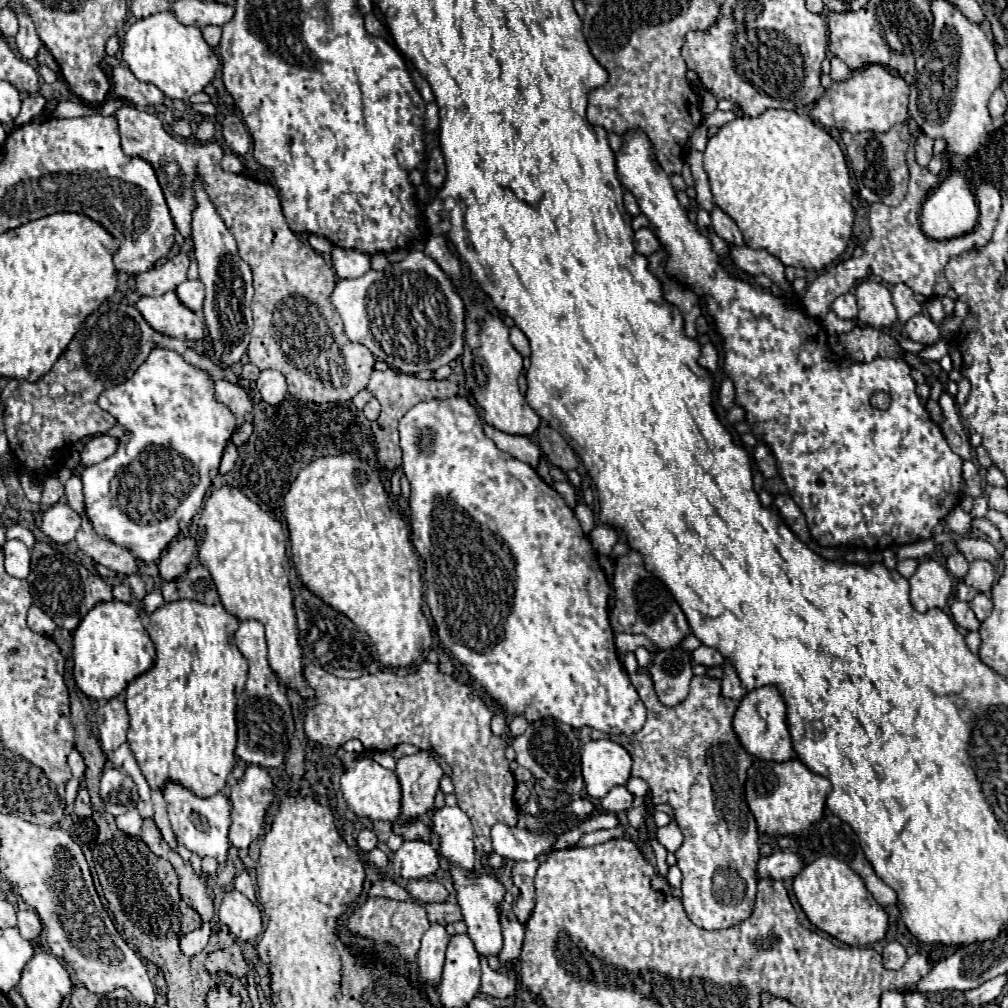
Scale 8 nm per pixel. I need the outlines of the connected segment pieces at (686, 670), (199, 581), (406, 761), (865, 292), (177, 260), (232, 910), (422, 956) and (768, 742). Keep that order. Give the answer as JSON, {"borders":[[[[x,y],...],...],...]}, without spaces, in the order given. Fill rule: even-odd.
{"borders":[[[[660,650],[652,656],[650,678],[658,700],[664,706],[676,706],[688,696],[692,680],[692,660],[686,650]]],[[[194,564],[182,578],[176,578],[176,592],[172,592],[172,584],[170,584],[170,588],[168,588],[170,592],[168,592],[165,589],[165,582],[162,583],[160,590],[166,602],[178,601],[182,598],[198,600],[204,604],[218,602],[218,592],[216,592],[214,580],[212,580],[208,568],[204,568],[204,564]]],[[[428,750],[402,756],[396,766],[402,786],[402,818],[418,818],[434,806],[438,782],[444,776],[440,764]]],[[[866,280],[866,282],[858,284],[856,300],[858,300],[858,308],[860,308],[858,320],[868,326],[886,328],[898,320],[896,308],[892,304],[892,294],[880,282]]],[[[178,252],[174,258],[166,260],[160,268],[150,268],[136,276],[136,288],[142,296],[162,296],[174,290],[186,280],[190,258],[186,252]]],[[[236,888],[228,890],[220,910],[218,920],[238,938],[238,940],[254,940],[262,932],[262,918],[256,904],[252,904],[242,892]]],[[[434,922],[422,936],[422,946],[418,952],[418,974],[422,982],[438,984],[444,966],[444,952],[448,946],[446,926]]],[[[762,686],[750,690],[742,700],[734,714],[734,732],[738,734],[742,746],[762,760],[786,762],[796,756],[786,724],[786,702],[776,686]]]]}

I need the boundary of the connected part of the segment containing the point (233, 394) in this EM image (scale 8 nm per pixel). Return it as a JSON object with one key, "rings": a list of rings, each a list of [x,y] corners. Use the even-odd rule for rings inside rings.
{"rings":[[[224,380],[216,382],[216,398],[234,412],[238,424],[252,422],[252,400],[240,384]]]}

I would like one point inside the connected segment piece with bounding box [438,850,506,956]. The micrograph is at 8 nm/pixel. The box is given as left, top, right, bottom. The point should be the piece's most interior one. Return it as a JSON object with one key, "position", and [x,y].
{"position":[479,895]}

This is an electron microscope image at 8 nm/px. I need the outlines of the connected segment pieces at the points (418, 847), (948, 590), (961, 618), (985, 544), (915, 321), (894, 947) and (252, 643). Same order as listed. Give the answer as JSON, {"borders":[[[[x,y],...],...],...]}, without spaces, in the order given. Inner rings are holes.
{"borders":[[[[410,840],[400,846],[392,860],[394,872],[400,874],[404,880],[412,878],[426,878],[434,874],[440,866],[436,860],[436,850],[432,844],[422,840]]],[[[926,560],[918,566],[910,578],[910,600],[918,612],[928,612],[932,608],[946,608],[952,594],[954,580],[934,560]]],[[[954,600],[952,606],[950,606],[950,612],[952,612],[952,618],[958,626],[964,626],[968,630],[978,630],[980,628],[980,622],[976,620],[972,608],[968,602],[962,602],[962,600]]],[[[960,538],[956,542],[956,552],[964,554],[968,562],[972,560],[994,560],[996,558],[996,548],[988,540],[980,538]]],[[[918,314],[918,316],[910,318],[904,328],[906,328],[908,338],[912,338],[914,342],[918,342],[918,344],[922,344],[922,346],[932,346],[932,344],[936,344],[938,338],[940,338],[940,330],[938,330],[938,326],[930,320],[928,314]]],[[[888,942],[884,946],[884,952],[882,952],[882,964],[884,964],[884,968],[888,968],[888,970],[900,970],[906,960],[908,960],[908,954],[906,954],[906,950],[898,942]]],[[[256,620],[240,622],[234,638],[236,638],[238,650],[248,660],[248,666],[250,666],[248,682],[246,682],[248,696],[244,704],[238,704],[238,712],[236,712],[236,724],[238,724],[236,758],[240,758],[246,764],[278,768],[290,752],[290,740],[294,734],[294,718],[290,712],[290,702],[286,698],[286,692],[282,692],[276,674],[268,666],[264,626]]]]}

